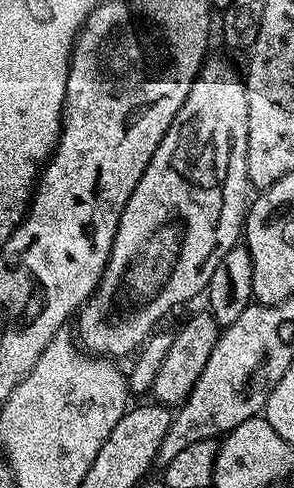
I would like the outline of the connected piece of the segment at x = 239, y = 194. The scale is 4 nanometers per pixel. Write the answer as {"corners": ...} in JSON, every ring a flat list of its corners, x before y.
{"corners":[[207,57,188,92,188,98,180,112,176,112,168,132,164,132,164,140,160,140,148,168,144,168,140,184,136,184,132,196,128,196,100,284,76,315,76,338,85,353,111,360,119,360,125,354,133,355,155,333,157,322,169,310,205,291,210,278,219,273,224,256,239,245,244,234,248,199,252,194,247,152,248,96,245,81,239,71,238,74,234,71,228,59]]}

